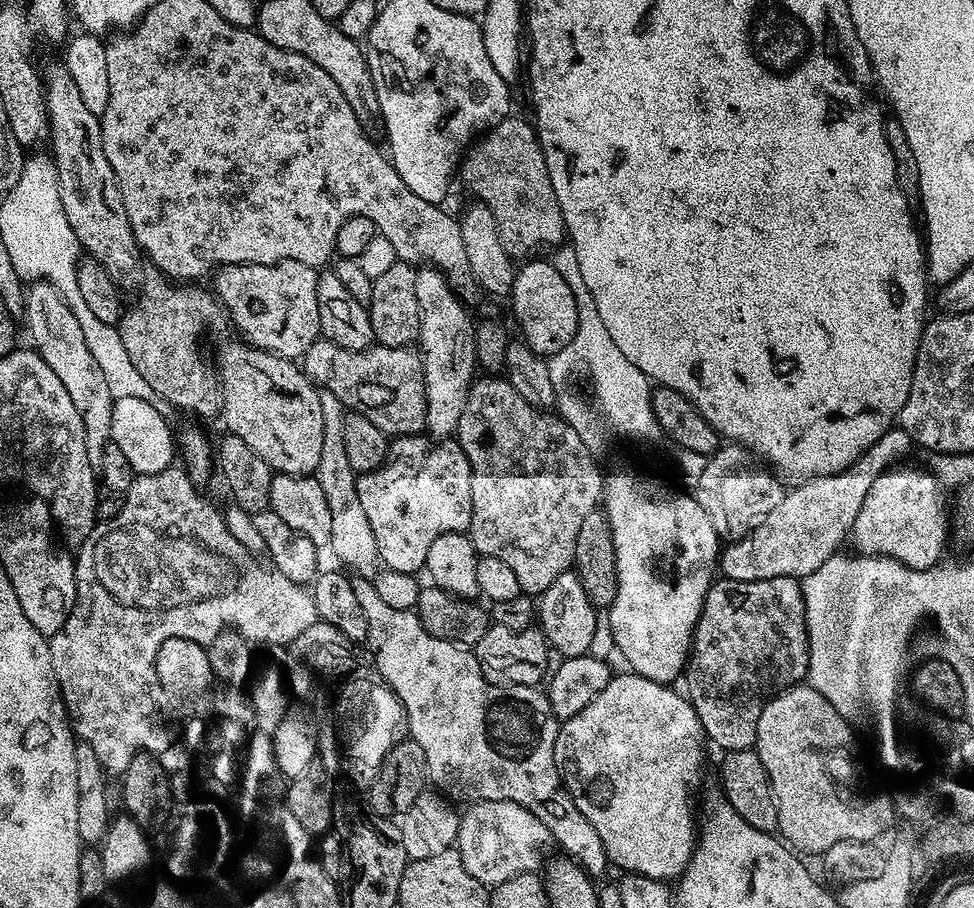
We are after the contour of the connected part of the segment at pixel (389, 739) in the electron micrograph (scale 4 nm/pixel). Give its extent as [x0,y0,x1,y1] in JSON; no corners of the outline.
[286,622,405,790]

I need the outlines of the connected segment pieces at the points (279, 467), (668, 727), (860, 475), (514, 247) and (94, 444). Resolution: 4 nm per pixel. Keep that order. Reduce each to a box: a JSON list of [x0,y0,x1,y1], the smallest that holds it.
[[218,339,322,476],[554,670,706,882],[718,426,914,582],[458,114,566,258],[23,280,112,469]]

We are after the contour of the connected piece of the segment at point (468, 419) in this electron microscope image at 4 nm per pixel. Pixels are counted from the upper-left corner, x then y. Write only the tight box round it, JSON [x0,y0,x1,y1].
[454,378,606,598]

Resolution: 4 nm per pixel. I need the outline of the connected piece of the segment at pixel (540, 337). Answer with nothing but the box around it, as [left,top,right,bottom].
[510,258,578,356]

